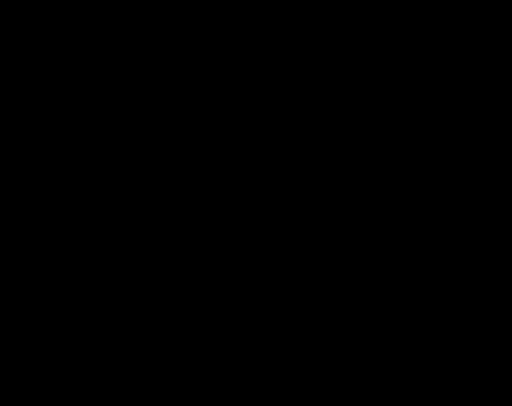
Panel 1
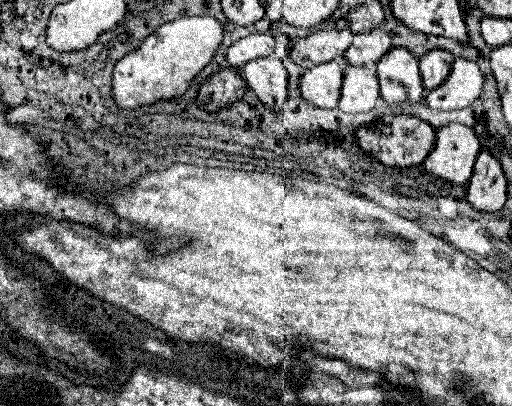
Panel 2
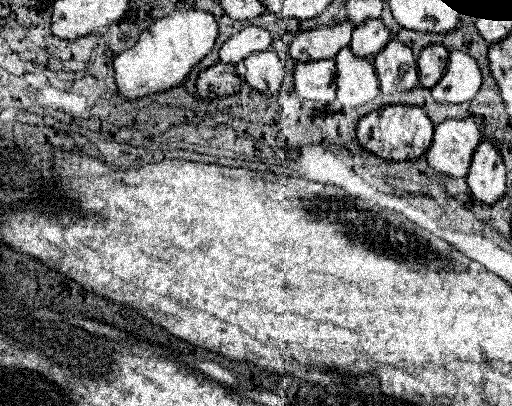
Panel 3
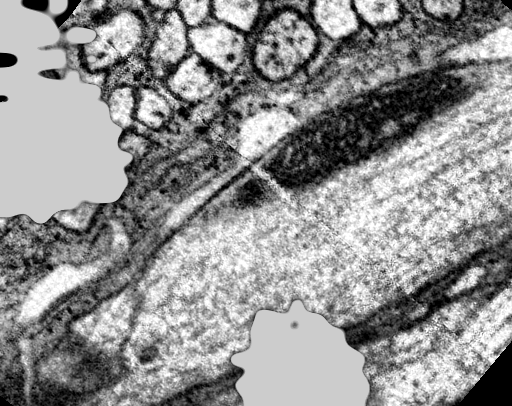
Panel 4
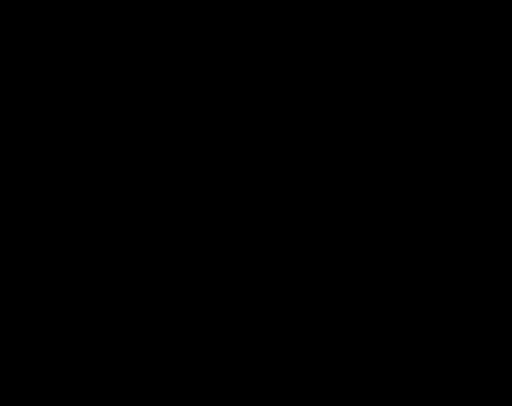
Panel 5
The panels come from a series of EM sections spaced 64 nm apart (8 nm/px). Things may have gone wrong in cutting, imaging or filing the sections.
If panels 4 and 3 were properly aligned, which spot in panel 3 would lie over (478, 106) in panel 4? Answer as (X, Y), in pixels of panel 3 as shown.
(473, 311)

